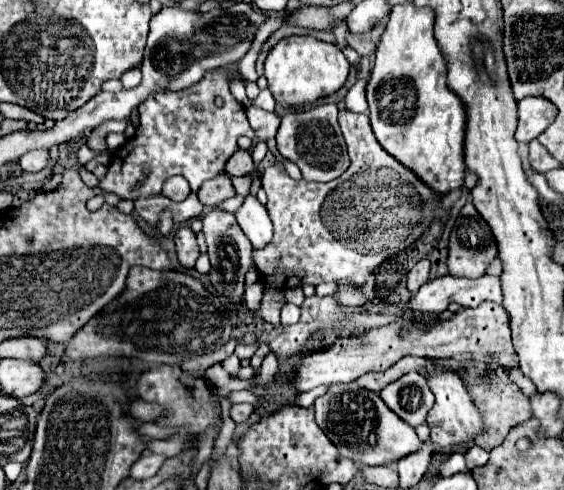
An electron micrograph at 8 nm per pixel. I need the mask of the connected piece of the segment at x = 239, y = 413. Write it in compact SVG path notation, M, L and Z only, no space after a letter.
M235 404L231 408L231 418L235 420L235 424L241 424L241 422L245 422L251 416L251 412L253 412L251 404Z

